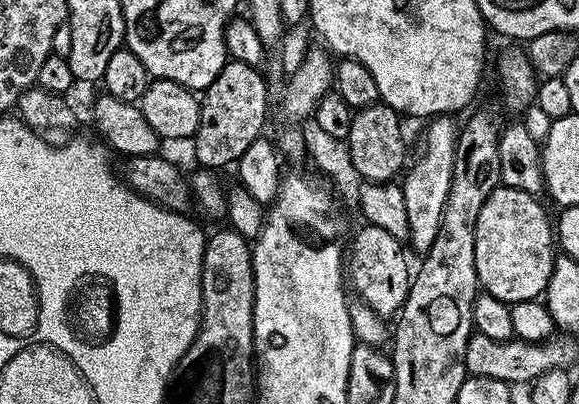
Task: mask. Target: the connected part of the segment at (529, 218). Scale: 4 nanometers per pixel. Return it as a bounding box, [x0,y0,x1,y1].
[476,186,556,303]

